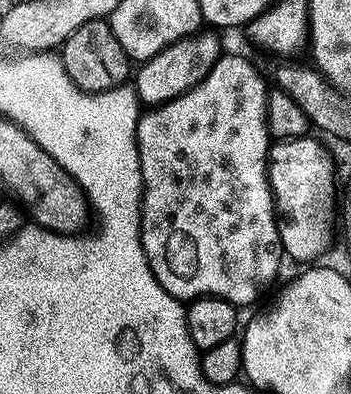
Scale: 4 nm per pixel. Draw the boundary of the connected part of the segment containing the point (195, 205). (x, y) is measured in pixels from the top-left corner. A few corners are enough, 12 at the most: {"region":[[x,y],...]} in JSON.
{"region":[[268,84],[143,110],[148,270],[245,309],[282,267]]}

